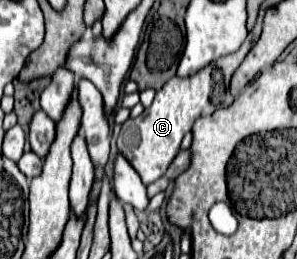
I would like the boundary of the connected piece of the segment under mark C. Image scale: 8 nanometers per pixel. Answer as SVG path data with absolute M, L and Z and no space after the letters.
M258 18L254 30L248 34L248 38L244 40L244 44L240 46L238 52L218 58L216 62L202 68L198 74L194 74L190 78L178 78L178 76L170 78L170 82L166 82L156 92L156 98L154 98L152 106L144 110L144 116L130 118L128 122L122 124L122 132L118 136L118 152L124 154L124 158L132 164L132 168L138 170L142 184L148 186L166 174L168 166L172 164L172 160L180 152L180 144L182 144L184 134L190 132L196 118L202 116L208 110L208 106L212 106L210 94L214 90L228 90L232 74L242 64L246 54L252 50L252 46L260 38L260 34L262 34L262 18Z

